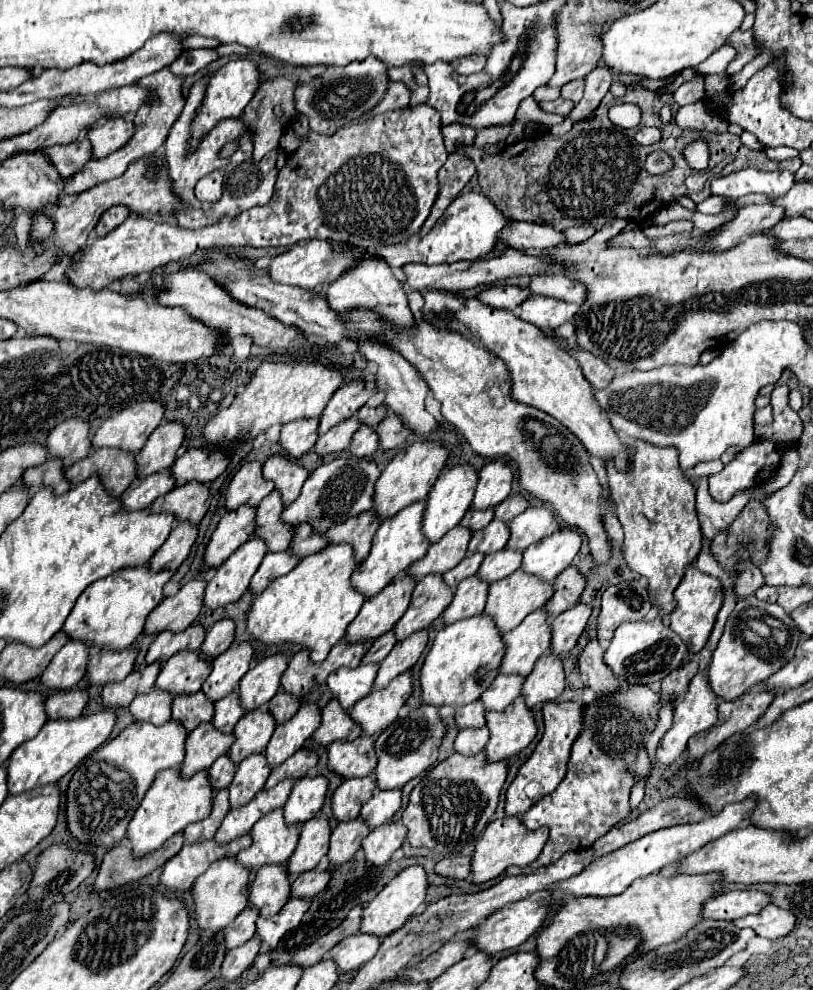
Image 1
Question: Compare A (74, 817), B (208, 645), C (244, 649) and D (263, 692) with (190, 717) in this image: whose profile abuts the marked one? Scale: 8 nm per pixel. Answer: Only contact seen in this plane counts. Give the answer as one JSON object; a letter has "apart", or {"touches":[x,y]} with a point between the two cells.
{"A":{"touches":[180,723]},"B":"apart","C":{"touches":[206,696]},"D":"apart"}

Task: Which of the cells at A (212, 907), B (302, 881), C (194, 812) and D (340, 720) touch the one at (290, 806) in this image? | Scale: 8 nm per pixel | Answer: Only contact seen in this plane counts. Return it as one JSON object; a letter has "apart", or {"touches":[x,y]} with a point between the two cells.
{"A":"apart","B":"apart","C":"apart","D":"apart"}

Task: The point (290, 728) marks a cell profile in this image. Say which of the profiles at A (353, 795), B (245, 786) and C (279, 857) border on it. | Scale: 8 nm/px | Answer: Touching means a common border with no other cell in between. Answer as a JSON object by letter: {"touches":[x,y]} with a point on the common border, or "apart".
{"A":"apart","B":{"touches":[266,761]},"C":"apart"}

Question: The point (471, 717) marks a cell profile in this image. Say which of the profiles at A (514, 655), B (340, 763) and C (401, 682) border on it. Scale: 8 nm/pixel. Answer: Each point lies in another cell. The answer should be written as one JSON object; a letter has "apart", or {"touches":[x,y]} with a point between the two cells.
{"A":"apart","B":"apart","C":"apart"}

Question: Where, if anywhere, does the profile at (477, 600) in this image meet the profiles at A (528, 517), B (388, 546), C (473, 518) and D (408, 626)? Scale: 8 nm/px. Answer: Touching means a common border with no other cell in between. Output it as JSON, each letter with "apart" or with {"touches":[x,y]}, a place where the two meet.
{"A":"apart","B":"apart","C":"apart","D":{"touches":[448,604]}}

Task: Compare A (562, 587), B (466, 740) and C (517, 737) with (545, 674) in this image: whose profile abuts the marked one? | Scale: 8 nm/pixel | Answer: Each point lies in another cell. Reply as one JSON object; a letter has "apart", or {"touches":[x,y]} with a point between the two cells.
{"A":"apart","B":"apart","C":{"touches":[524,702]}}

